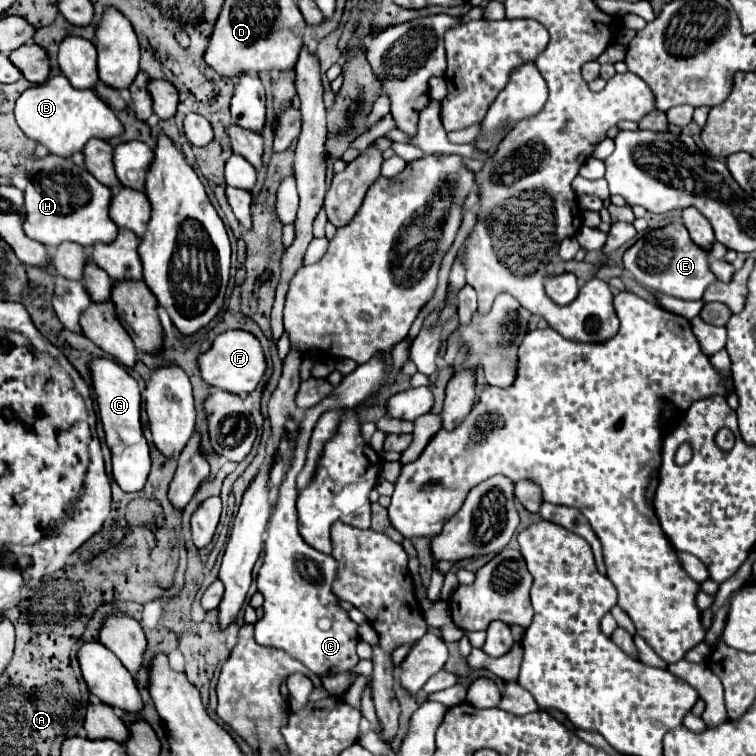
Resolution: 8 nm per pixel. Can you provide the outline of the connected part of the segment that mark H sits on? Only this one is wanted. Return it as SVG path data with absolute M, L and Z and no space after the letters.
M47 154L33 162L31 184L27 184L25 198L25 220L23 230L29 238L55 248L69 240L81 246L93 246L97 242L111 242L117 236L117 226L109 220L111 190L95 180L85 168L69 162L63 156Z

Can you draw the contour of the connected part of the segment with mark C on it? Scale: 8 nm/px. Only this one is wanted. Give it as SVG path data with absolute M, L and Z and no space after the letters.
M407 340L397 344L397 348L393 348L393 372L385 374L385 364L381 364L381 360L377 358L373 358L363 366L357 366L349 376L341 380L339 386L333 388L333 392L327 398L323 398L317 406L305 410L303 418L297 424L297 432L291 438L295 444L295 454L273 504L273 512L267 524L263 566L257 576L257 588L265 596L265 604L263 604L265 616L255 624L255 642L261 646L273 646L285 650L287 654L303 662L317 676L351 670L359 662L355 652L359 636L357 636L357 624L349 620L347 612L337 604L337 598L331 592L331 582L333 576L337 574L335 560L311 548L299 536L297 508L295 508L297 474L305 466L309 438L317 420L329 410L357 408L363 396L367 396L377 384L385 386L393 382L405 362L409 362Z

